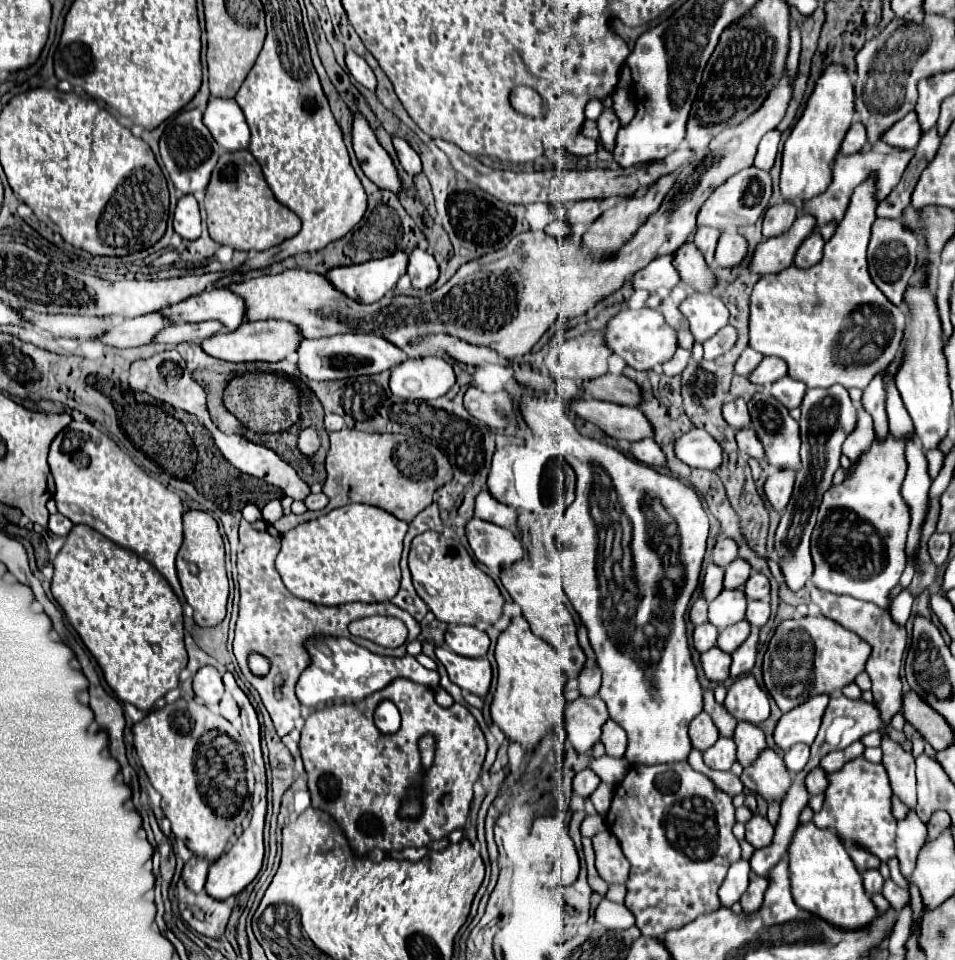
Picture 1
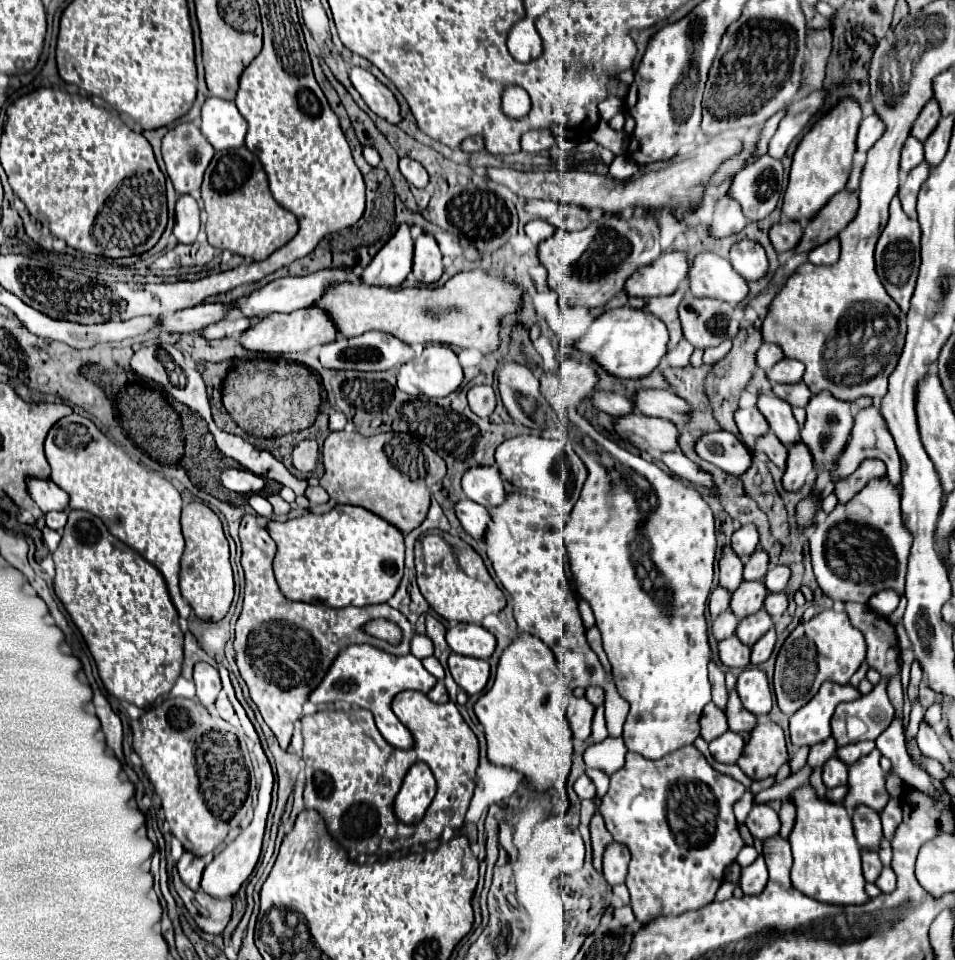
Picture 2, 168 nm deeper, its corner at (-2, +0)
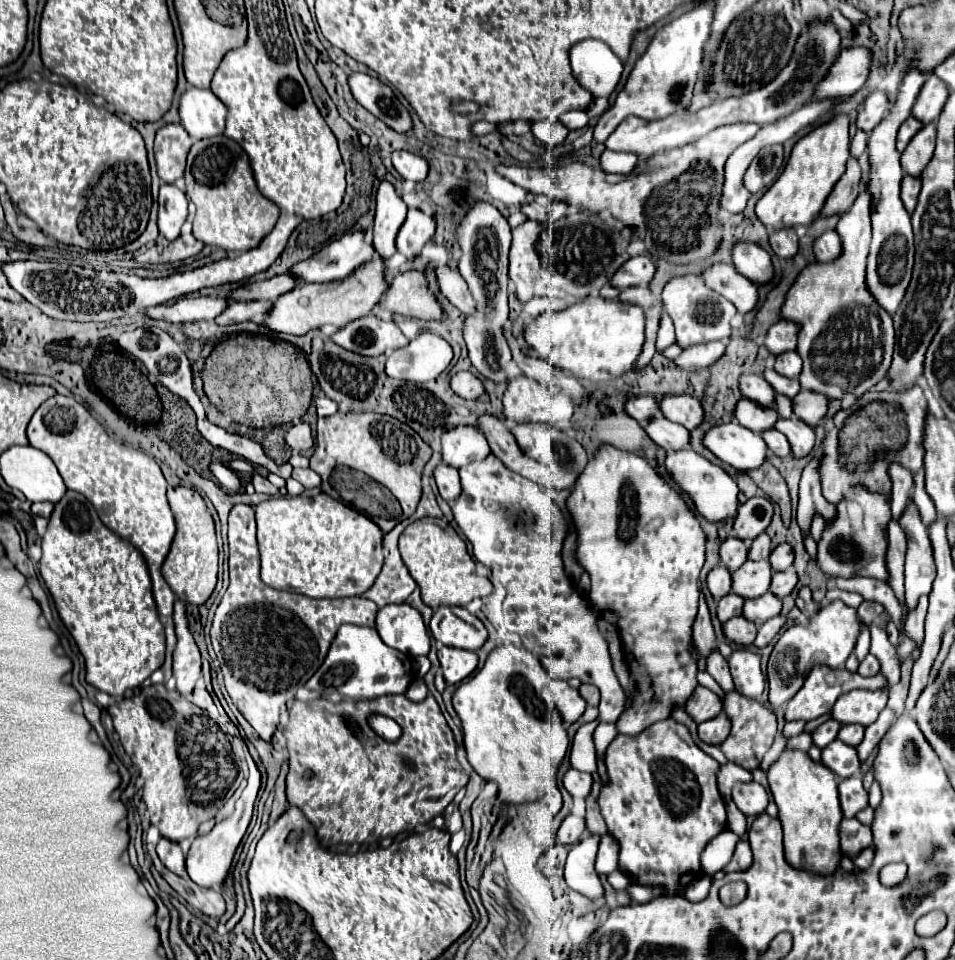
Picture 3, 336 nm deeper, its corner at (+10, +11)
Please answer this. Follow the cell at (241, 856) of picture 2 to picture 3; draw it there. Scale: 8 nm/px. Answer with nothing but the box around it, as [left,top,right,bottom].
[186,772,260,888]

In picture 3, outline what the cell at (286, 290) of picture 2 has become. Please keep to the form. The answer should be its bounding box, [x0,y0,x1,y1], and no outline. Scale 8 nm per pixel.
[290,230,376,282]

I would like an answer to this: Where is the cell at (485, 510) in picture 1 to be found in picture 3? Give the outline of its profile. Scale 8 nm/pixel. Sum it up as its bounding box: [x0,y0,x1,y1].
[442,426,490,466]

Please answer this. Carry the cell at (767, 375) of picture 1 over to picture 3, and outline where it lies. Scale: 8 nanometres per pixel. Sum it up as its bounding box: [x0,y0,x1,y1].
[774,352,802,378]

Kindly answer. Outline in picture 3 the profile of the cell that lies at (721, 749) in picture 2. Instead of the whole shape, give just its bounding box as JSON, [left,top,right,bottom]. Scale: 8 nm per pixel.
[698,712,730,746]

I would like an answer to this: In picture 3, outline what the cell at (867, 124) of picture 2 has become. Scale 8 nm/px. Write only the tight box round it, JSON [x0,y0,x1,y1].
[858,92,888,132]

